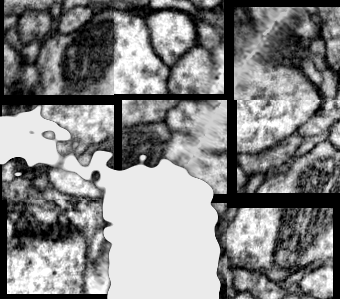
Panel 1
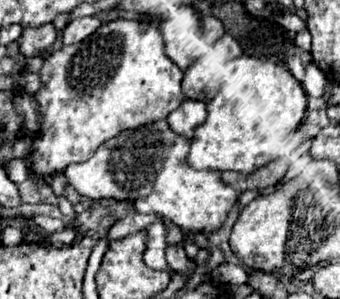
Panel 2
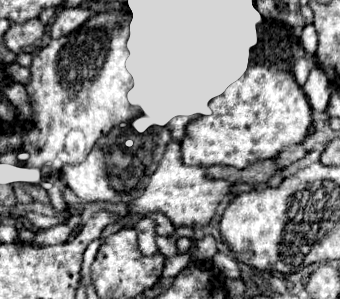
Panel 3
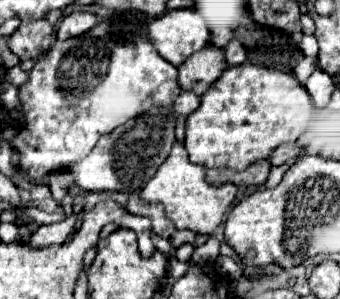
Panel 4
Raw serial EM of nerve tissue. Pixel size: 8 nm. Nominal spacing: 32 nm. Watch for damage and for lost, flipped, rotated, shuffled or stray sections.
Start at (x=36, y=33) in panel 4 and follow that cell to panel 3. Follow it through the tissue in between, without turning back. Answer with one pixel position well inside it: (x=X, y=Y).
(x=23, y=39)

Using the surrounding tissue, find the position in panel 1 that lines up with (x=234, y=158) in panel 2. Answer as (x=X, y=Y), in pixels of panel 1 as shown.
(x=245, y=140)

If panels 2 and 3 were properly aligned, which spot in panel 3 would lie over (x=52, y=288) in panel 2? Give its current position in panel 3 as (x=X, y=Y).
(x=48, y=281)

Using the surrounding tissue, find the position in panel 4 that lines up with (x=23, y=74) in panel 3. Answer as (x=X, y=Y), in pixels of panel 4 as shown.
(x=24, y=77)

